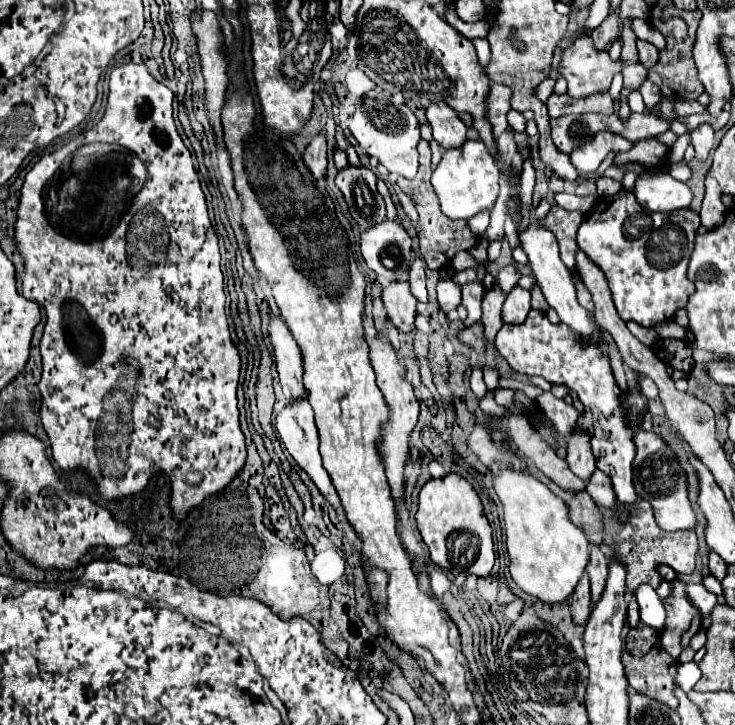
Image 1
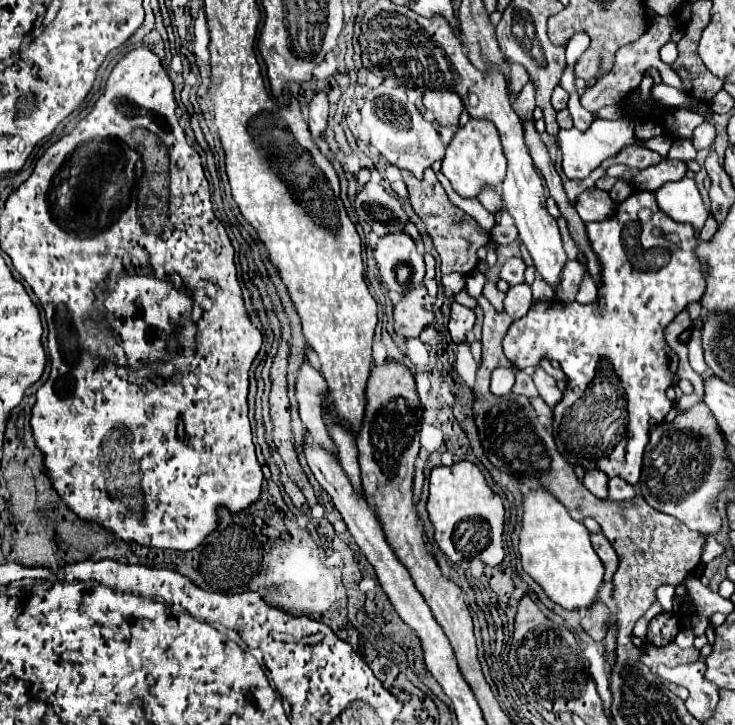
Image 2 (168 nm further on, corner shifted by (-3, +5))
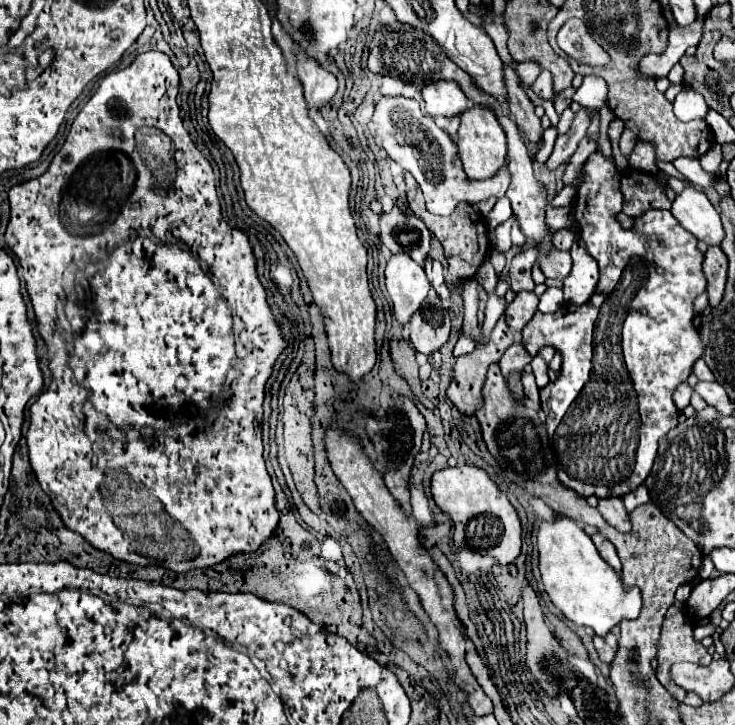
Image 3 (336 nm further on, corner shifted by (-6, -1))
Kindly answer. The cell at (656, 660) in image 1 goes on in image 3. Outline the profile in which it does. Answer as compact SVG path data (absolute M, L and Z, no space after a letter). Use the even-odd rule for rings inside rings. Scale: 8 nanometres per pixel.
M676 605L668 607L668 613L666 613L666 617L664 617L664 623L662 623L662 629L660 629L660 639L658 639L658 647L656 647L656 649L658 649L658 655L656 655L656 659L658 659L658 667L656 667L656 677L658 677L658 681L660 681L662 685L666 685L666 689L668 689L676 699L680 699L682 703L700 707L702 701L700 701L700 697L698 697L696 693L690 693L690 691L680 689L680 687L674 685L674 681L668 677L668 669L670 669L672 663L692 661L692 663L698 663L698 665L706 665L706 663L712 661L712 657L708 655L706 647L704 647L700 641L696 641L694 635L692 635L692 619L686 617Z

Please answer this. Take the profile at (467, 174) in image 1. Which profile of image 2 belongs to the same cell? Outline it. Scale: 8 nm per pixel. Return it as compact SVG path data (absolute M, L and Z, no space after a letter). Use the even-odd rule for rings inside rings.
M469 119L467 125L457 129L455 137L447 145L441 171L461 197L477 197L485 185L497 187L503 181L505 165L507 161L501 151L501 141L495 125L491 125L487 119Z

